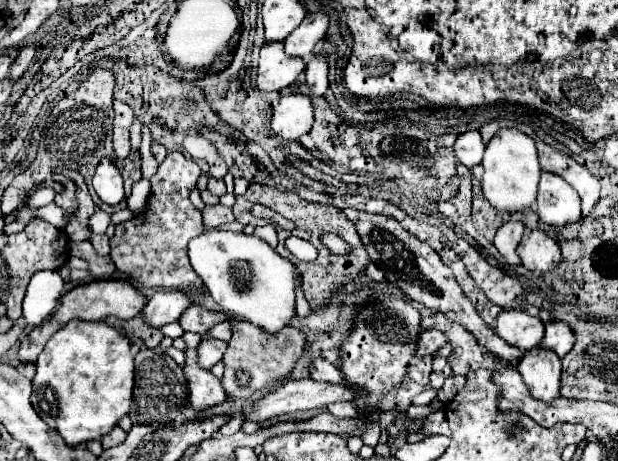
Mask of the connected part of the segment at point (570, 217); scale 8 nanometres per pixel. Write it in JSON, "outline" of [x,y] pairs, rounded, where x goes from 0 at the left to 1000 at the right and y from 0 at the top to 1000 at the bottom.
{"outline":[[[877,373],[867,464],[880,486],[893,495],[916,486],[939,486],[942,482],[939,425],[906,382]]]}

